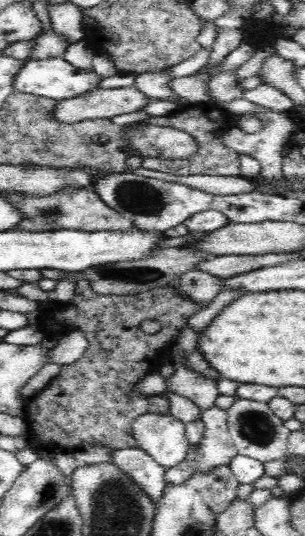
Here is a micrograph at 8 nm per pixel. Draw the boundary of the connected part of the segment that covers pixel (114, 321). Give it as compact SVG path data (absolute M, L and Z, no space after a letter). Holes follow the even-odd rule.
M79 279L75 293L71 300L58 307L52 306L47 311L41 310L38 327L47 334L68 335L70 331L81 331L88 340L88 347L84 355L71 363L63 365L58 375L47 385L46 390L39 395L39 402L29 408L29 415L25 419L24 431L29 434L31 451L37 455L38 449L52 451L56 454L62 450L76 450L82 443L97 443L108 449L126 449L136 447L132 431L132 423L144 413L170 412L170 401L166 395L156 397L143 397L134 392L134 385L144 379L148 373L159 371L158 356L161 352L169 351L170 345L176 339L176 333L180 333L188 324L188 319L204 309L206 304L198 304L192 298L180 294L176 286L170 284L155 287L150 291L132 293L132 295L102 295L92 289L90 281ZM146 319L154 319L161 325L161 329L154 334L146 334L140 330L140 323Z

